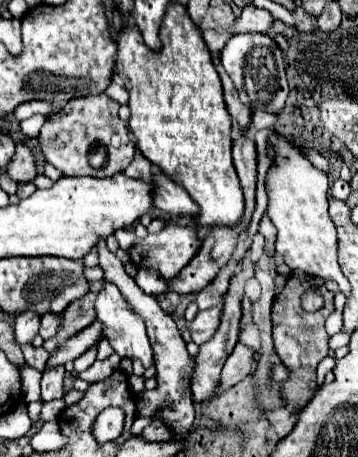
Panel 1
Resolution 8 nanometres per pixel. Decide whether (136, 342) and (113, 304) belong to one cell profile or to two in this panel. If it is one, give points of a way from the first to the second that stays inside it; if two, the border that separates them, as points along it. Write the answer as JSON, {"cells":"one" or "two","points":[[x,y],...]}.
{"cells":"one","points":[[113,319]]}

